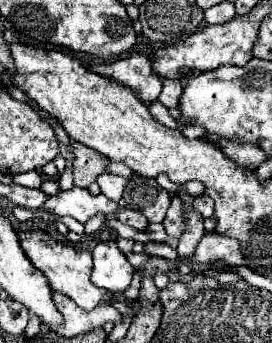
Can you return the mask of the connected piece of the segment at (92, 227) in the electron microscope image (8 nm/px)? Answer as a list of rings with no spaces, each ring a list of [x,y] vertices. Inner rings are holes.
[[[93,216],[87,224],[84,224],[84,234],[87,238],[91,238],[91,236],[95,236],[99,230],[101,230],[101,226],[103,226],[103,222],[105,222],[105,216]]]

